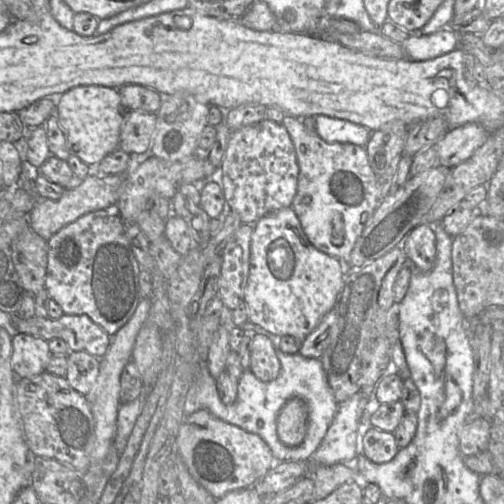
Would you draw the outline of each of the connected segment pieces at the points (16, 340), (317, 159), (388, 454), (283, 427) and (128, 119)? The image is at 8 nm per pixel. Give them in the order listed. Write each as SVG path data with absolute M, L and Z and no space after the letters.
M28 334L12 338L12 369L17 377L29 378L46 372L51 352L48 341Z
M290 115L284 117L282 124L293 142L299 166L297 191L291 208L310 244L347 265L367 220L385 198L367 151L352 143L328 143L317 132L308 130L301 119Z
M371 427L363 436L363 455L376 464L391 461L399 451L393 433Z
M292 398L281 408L277 417L279 440L288 447L297 447L305 439L308 407L301 398Z
M128 111L120 131L119 149L127 154L140 154L151 149L156 128L156 114Z

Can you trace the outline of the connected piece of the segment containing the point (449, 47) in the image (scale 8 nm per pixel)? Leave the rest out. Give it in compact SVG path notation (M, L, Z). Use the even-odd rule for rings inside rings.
M450 28L424 35L411 33L400 43L407 59L413 61L430 60L455 50L459 46L459 34Z

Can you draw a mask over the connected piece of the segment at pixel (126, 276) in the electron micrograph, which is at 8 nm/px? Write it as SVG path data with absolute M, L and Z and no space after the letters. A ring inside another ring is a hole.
M115 209L87 213L64 226L48 241L45 289L67 315L87 315L109 336L114 336L131 319L140 301L140 266L125 233L125 221Z

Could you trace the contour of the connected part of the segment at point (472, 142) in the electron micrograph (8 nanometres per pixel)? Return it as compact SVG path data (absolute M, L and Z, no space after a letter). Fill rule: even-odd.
M466 123L450 128L433 146L438 155L438 164L452 169L468 160L487 140L490 133L479 123Z

